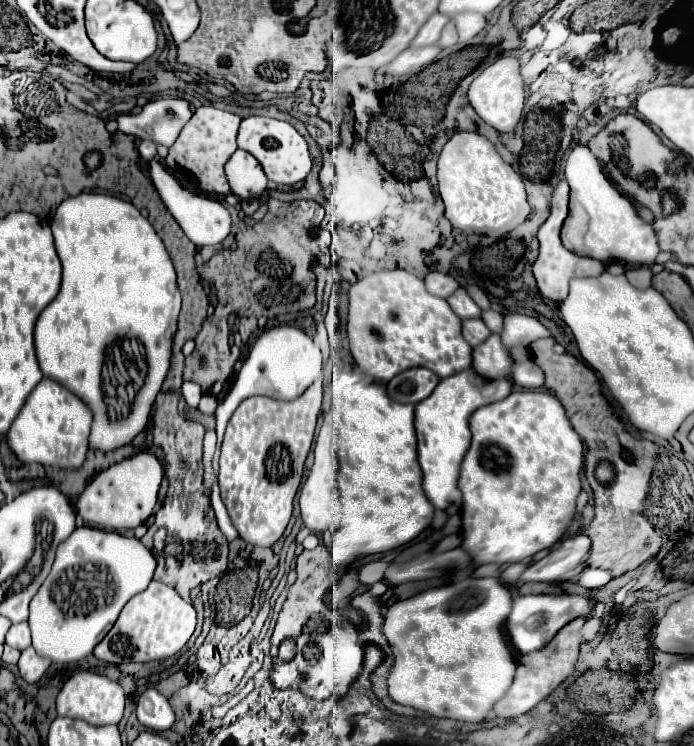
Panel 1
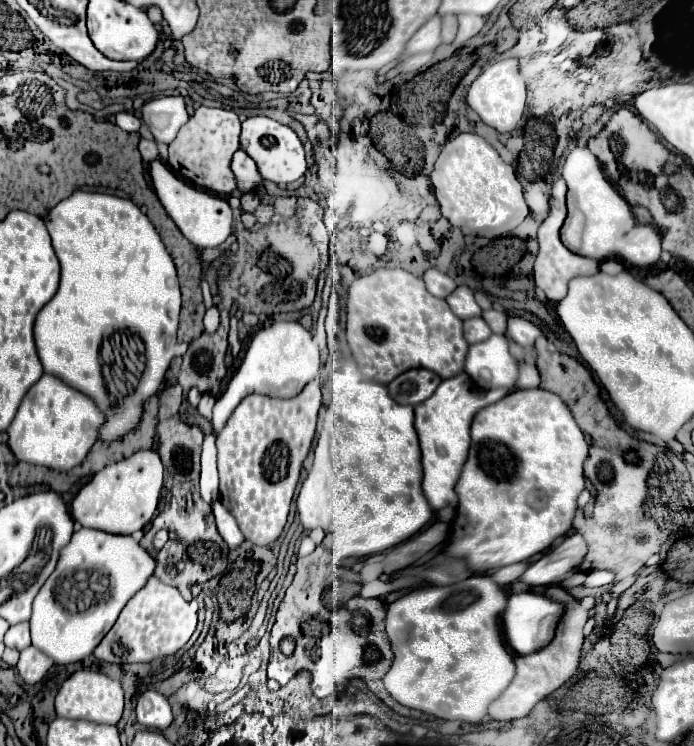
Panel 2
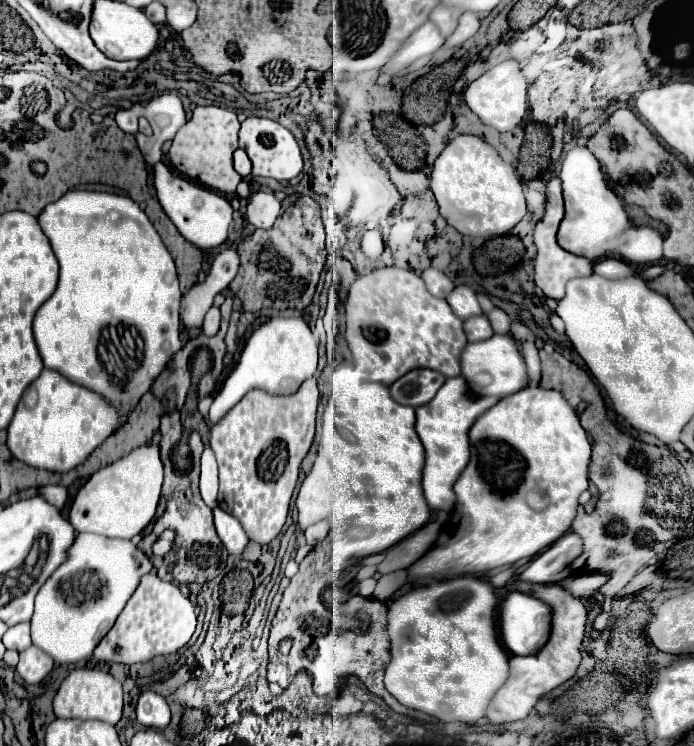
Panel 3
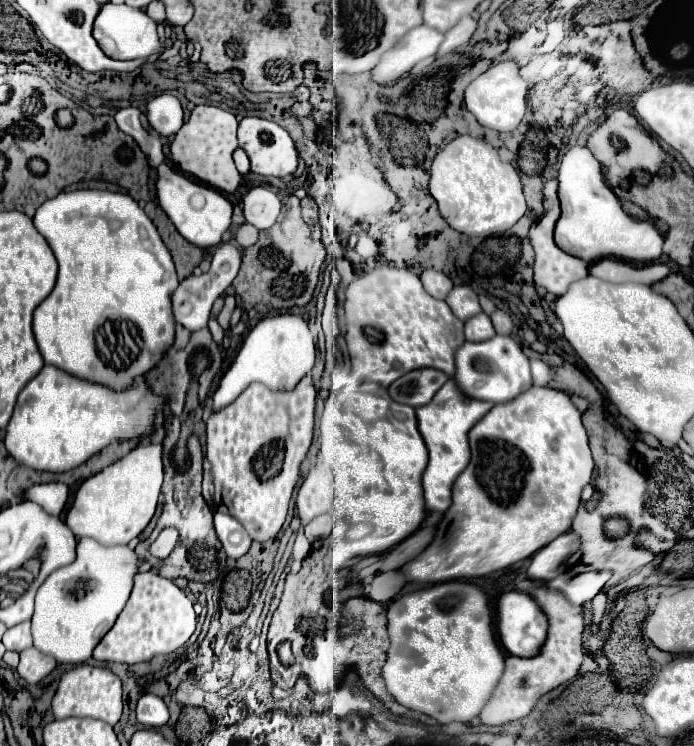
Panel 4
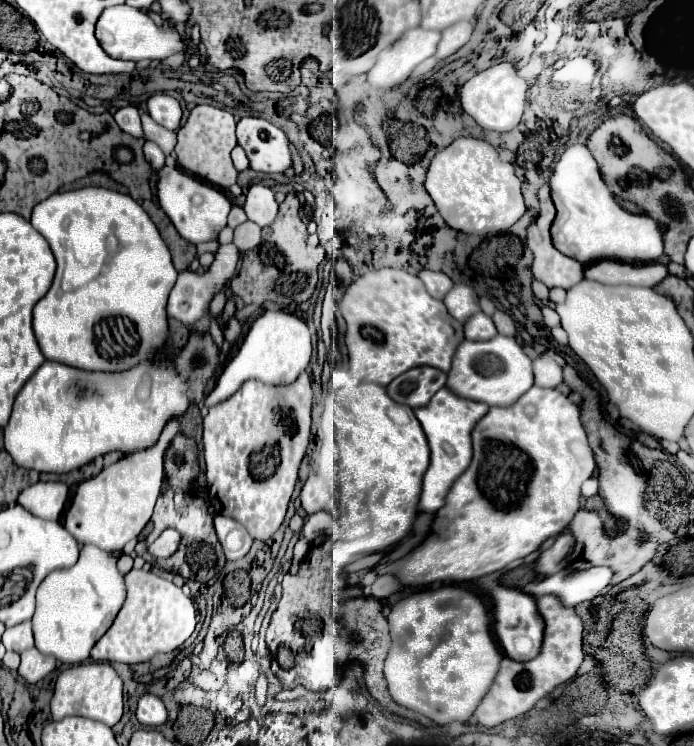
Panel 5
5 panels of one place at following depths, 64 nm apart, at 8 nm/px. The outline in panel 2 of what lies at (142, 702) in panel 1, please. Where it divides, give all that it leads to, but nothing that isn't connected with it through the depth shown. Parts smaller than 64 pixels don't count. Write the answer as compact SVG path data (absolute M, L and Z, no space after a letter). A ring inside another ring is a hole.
M146 690L144 694L140 694L136 704L136 716L140 724L156 730L164 730L172 724L172 712L168 700L154 690Z

